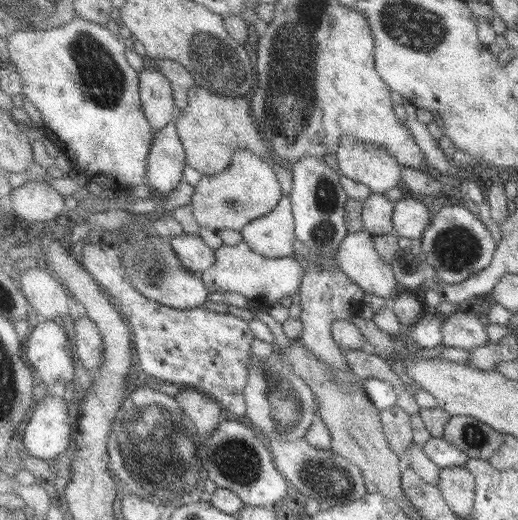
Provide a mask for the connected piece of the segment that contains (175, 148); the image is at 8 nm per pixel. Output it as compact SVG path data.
M172 121L155 133L155 141L152 143L151 153L148 157L146 185L152 187L157 192L159 196L159 198L156 198L157 202L160 202L162 195L176 189L178 183L183 181L184 176L182 174L184 174L186 164L187 150L184 148L183 140L180 138L177 122Z

